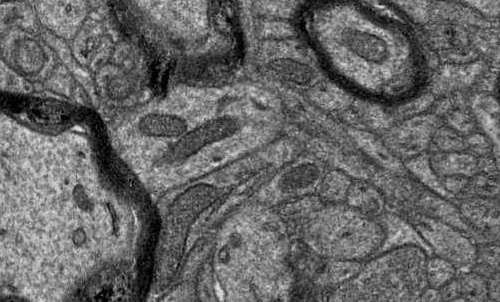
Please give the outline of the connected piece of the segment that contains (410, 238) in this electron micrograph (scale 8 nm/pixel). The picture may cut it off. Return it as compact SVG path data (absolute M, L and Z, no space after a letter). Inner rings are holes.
M387 208L376 220L384 228L386 236L383 243L368 256L368 259L374 259L405 245L414 245L421 248L428 258L435 256L432 246L405 217L397 212Z

